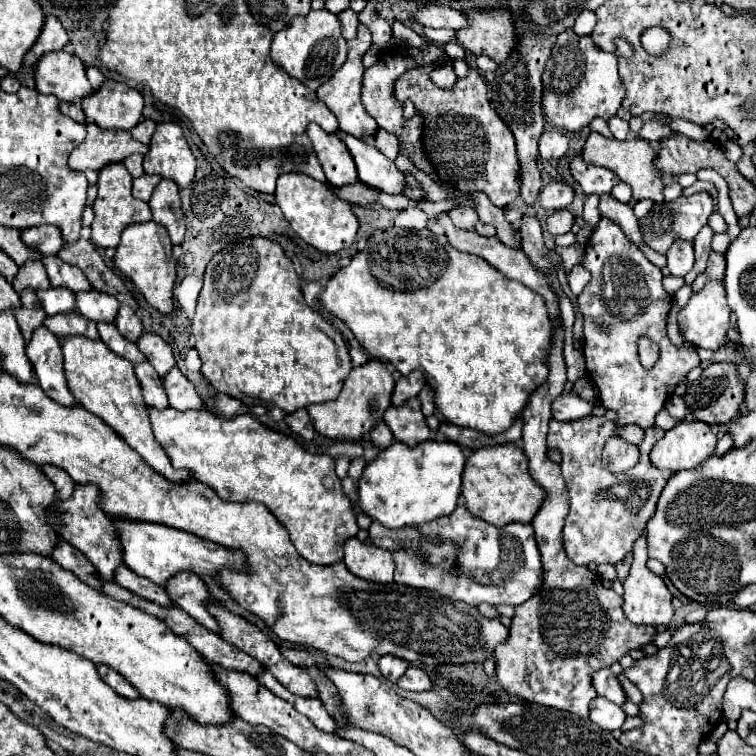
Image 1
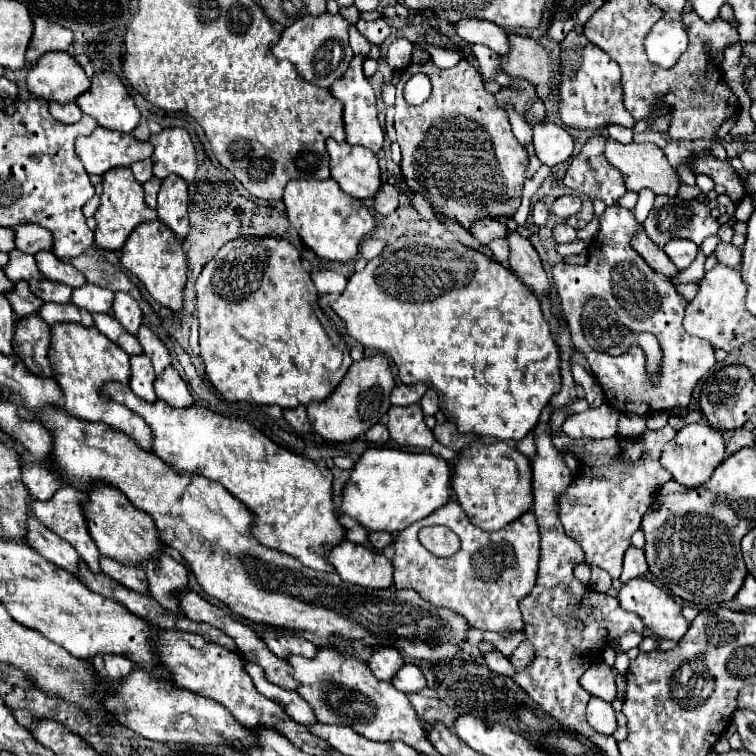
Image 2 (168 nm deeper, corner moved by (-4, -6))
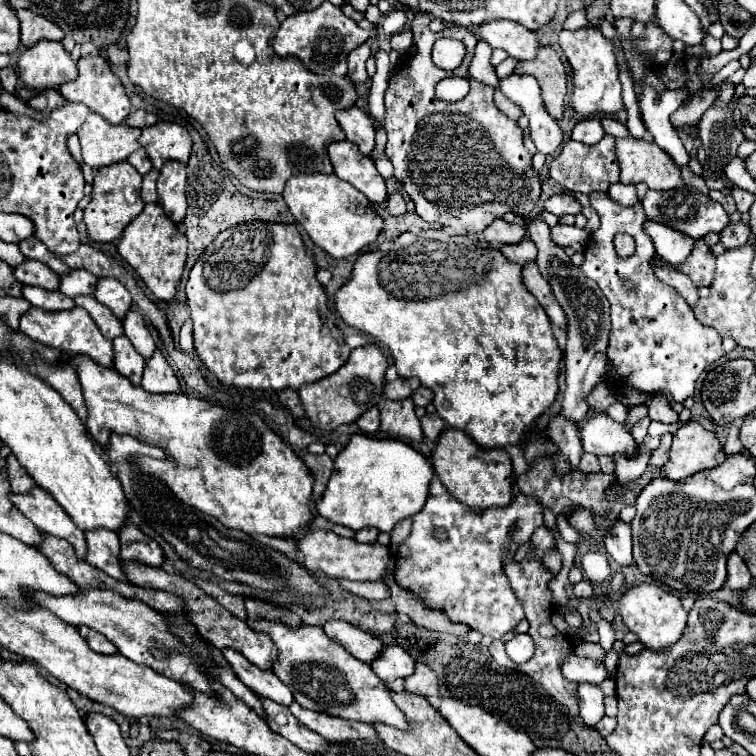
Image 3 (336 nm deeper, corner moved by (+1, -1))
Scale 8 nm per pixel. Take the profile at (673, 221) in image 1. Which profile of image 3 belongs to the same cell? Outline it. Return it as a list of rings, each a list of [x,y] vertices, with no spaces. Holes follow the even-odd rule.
[[[688,186],[676,188],[676,190],[666,190],[666,192],[648,190],[646,198],[642,200],[642,206],[644,206],[648,220],[674,228],[678,232],[684,232],[694,240],[700,240],[708,232],[720,232],[728,224],[728,214],[724,212],[722,204],[710,200],[708,196],[704,196],[698,190],[688,188]]]

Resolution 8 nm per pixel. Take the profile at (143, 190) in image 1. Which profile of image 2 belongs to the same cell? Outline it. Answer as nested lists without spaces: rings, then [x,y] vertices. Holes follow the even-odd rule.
[[[153,177],[153,179],[147,181],[143,187],[145,187],[145,203],[147,203],[151,209],[155,209],[155,205],[157,205],[157,193],[159,193],[159,187],[161,187],[161,179]]]

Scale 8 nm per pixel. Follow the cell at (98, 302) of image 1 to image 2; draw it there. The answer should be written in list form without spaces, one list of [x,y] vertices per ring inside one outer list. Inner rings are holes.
[[[85,283],[77,289],[73,289],[71,301],[77,307],[83,307],[91,313],[111,313],[111,305],[113,305],[113,291],[97,287],[93,283]]]

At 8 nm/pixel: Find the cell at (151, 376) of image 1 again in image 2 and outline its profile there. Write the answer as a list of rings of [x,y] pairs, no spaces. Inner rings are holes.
[[[143,353],[133,355],[131,357],[131,379],[129,379],[131,391],[137,397],[153,403],[157,399],[155,389],[153,389],[153,381],[155,381],[155,371],[153,371],[153,365],[151,365],[149,357],[143,355]]]

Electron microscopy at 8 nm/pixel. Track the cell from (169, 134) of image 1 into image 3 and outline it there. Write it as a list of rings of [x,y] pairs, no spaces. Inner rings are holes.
[[[156,122],[154,126],[144,126],[140,144],[156,170],[160,170],[168,160],[188,164],[192,150],[188,130],[176,122]]]

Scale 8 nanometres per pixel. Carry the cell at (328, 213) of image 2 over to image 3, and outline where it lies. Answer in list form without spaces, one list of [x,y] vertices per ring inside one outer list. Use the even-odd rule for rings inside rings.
[[[334,174],[292,176],[282,192],[292,216],[308,232],[310,240],[334,258],[350,258],[372,244],[382,230],[382,218],[374,204],[352,184]]]

